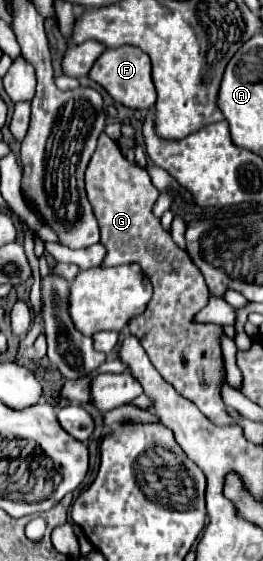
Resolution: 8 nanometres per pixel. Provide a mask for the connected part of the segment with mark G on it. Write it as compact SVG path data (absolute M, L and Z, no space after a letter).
M103 133L87 165L85 187L99 221L101 245L107 249L101 267L137 263L153 285L153 299L141 315L129 319L129 331L139 337L159 375L169 381L179 395L193 401L213 425L235 425L237 421L225 411L221 397L225 383L221 351L223 325L195 321L195 315L207 305L207 285L187 251L175 245L169 231L165 231L161 221L153 215L159 189L151 183L149 173L131 165L121 149L117 149L117 141Z

